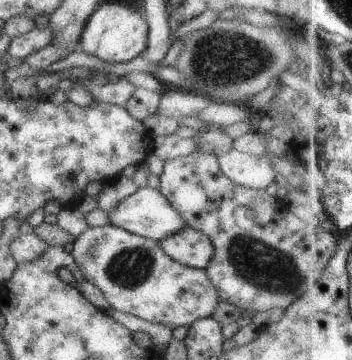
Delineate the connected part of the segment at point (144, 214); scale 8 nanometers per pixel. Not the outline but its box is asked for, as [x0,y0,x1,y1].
[108,187,188,242]

